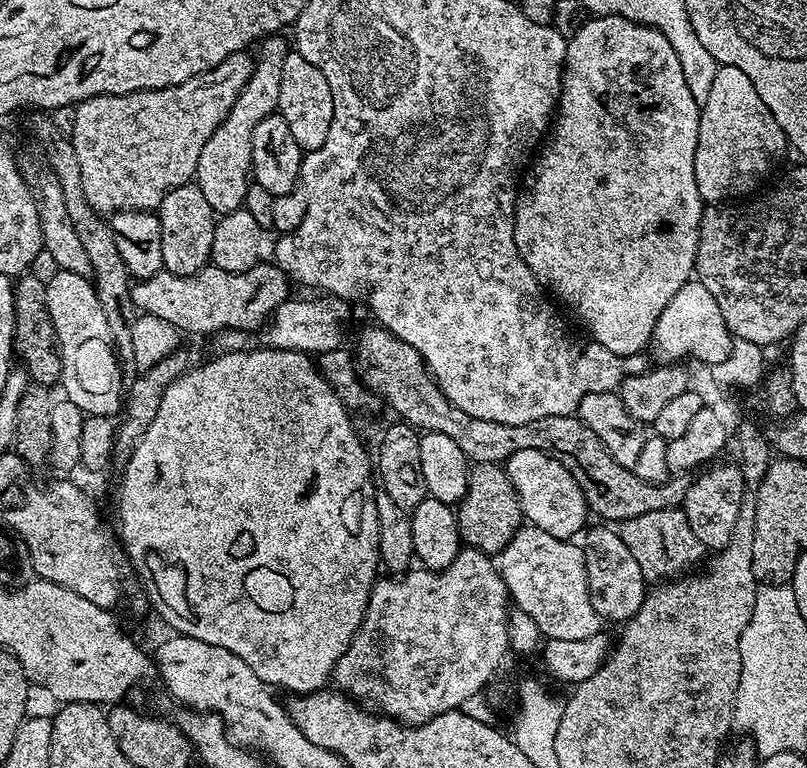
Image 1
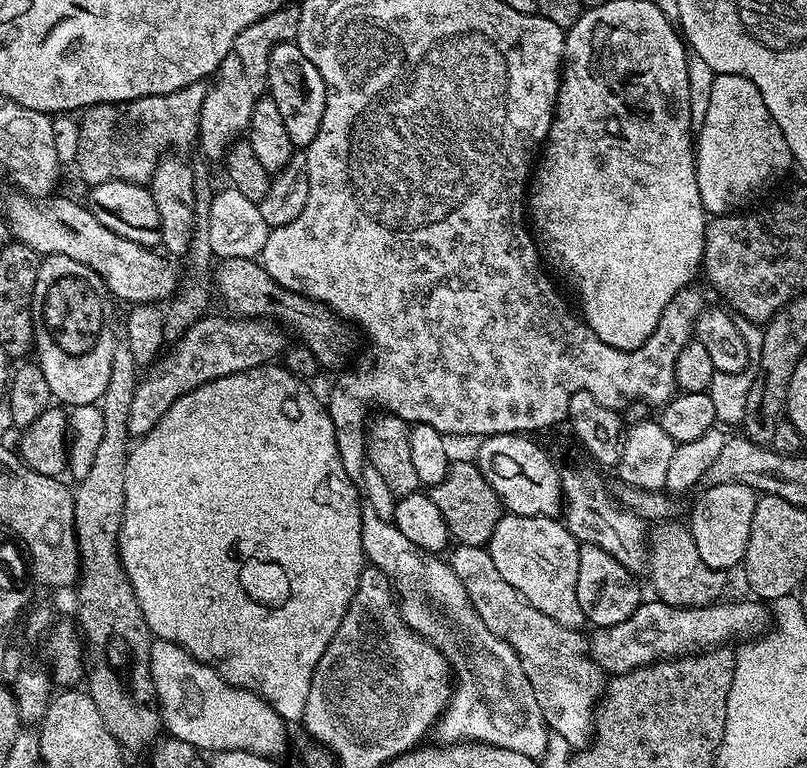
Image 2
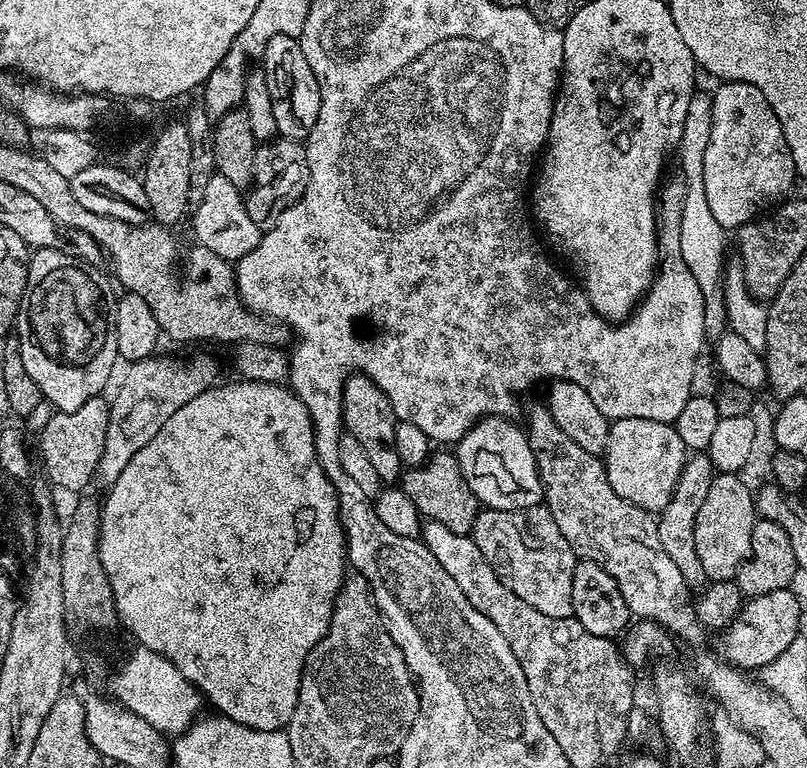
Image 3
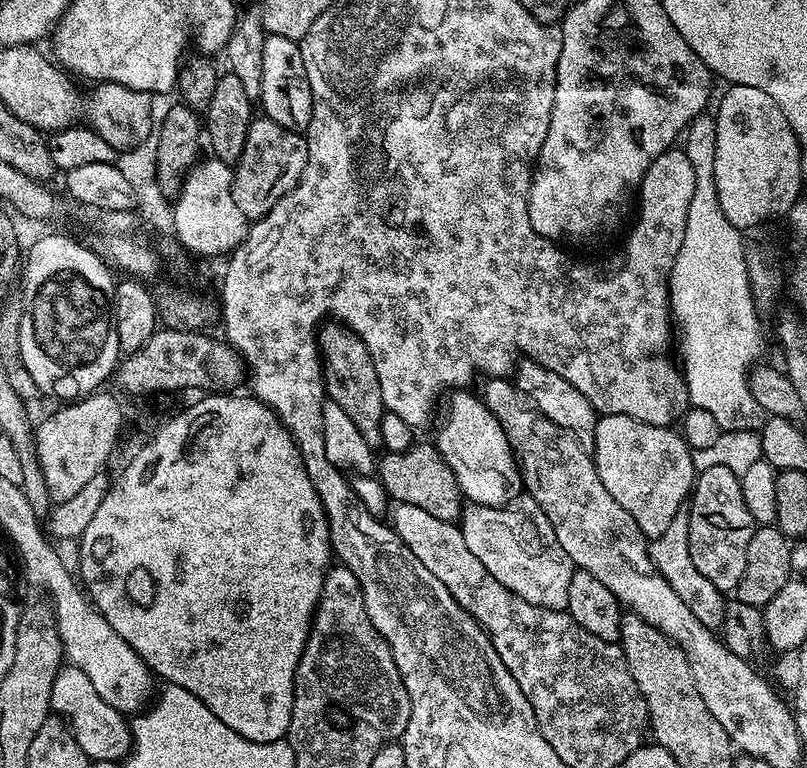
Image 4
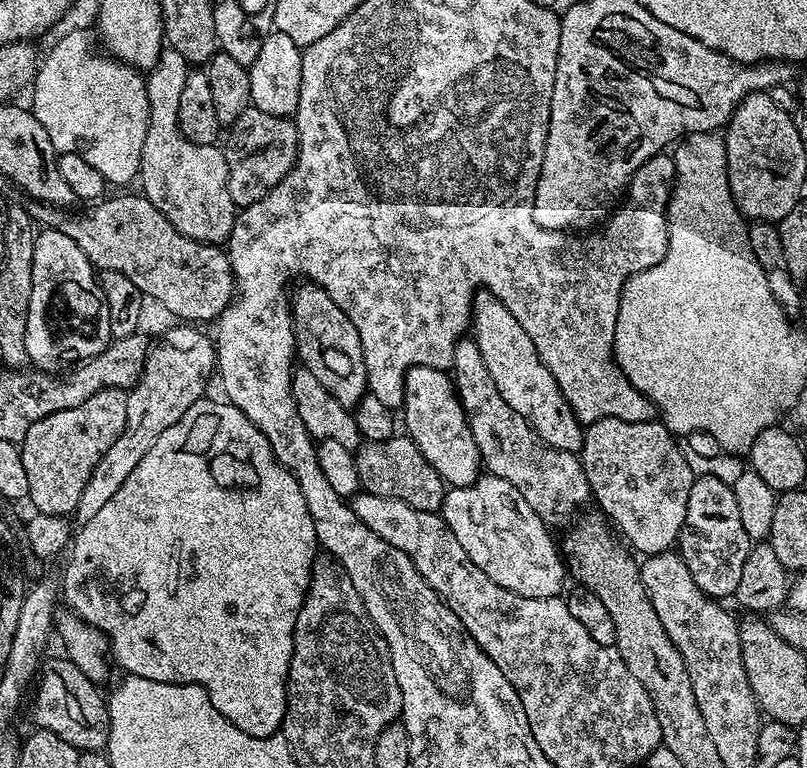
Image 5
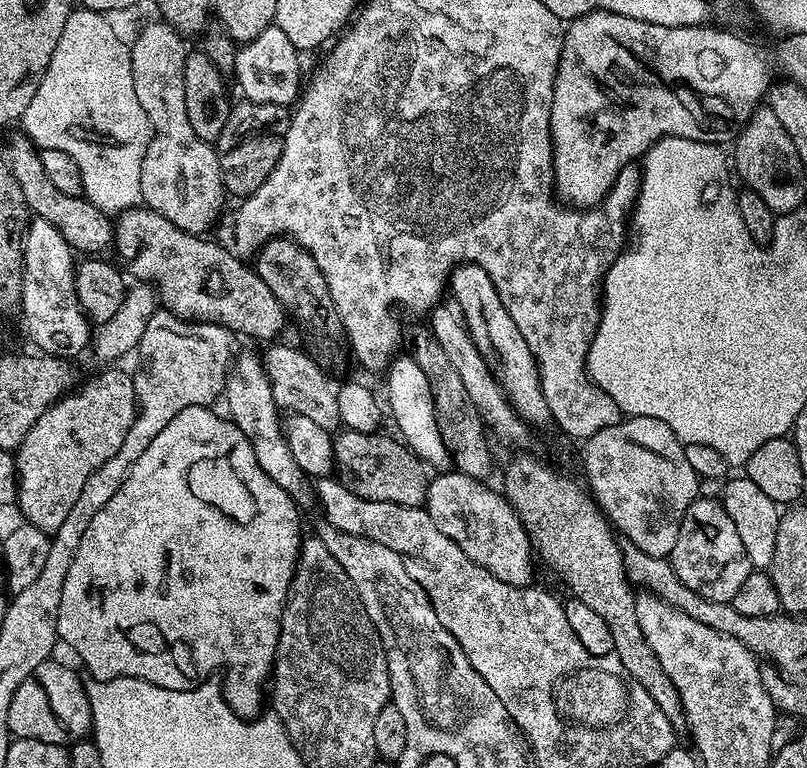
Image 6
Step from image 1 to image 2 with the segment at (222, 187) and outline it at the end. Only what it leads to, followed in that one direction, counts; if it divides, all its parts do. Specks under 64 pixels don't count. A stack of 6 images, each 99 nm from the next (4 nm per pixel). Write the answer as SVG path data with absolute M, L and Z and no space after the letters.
M299 7L279 8L266 14L266 18L246 26L246 30L234 38L234 46L230 46L226 58L214 73L216 85L208 88L202 102L198 148L205 152L201 153L209 161L219 161L247 133L250 114L254 114L254 106L268 90L268 56L274 46L295 41L299 21Z

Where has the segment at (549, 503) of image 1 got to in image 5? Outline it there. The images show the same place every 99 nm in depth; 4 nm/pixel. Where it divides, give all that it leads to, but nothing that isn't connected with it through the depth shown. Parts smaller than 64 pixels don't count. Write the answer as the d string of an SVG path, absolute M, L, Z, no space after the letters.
M418 366L404 375L402 428L418 446L422 458L438 470L445 485L454 488L470 486L481 475L482 463L471 426L456 393L453 377L443 368Z

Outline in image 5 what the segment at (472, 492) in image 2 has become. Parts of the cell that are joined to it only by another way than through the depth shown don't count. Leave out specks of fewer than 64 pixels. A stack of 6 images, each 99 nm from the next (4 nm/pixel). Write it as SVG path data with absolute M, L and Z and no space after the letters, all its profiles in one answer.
M397 434L388 440L361 443L355 453L356 469L363 491L372 492L382 498L390 498L398 502L406 502L406 506L414 506L414 510L426 510L439 513L444 506L446 485L444 479L422 458L418 446L406 434Z

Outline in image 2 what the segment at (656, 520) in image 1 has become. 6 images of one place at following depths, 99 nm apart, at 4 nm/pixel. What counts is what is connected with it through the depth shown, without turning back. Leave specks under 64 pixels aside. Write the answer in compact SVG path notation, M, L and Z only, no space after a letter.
M660 522L647 533L647 565L646 575L652 579L655 599L666 602L675 608L704 608L708 604L715 604L721 599L724 587L728 584L729 573L719 568L706 566L702 557L698 555L698 546L694 546L694 538L687 527L679 522Z

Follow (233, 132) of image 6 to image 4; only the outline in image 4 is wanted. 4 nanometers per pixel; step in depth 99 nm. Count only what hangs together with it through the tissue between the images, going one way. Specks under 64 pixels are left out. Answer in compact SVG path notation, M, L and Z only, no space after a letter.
M267 118L253 119L242 154L232 168L232 193L238 210L250 222L261 220L287 192L300 184L307 157L307 135L278 126L278 122Z

